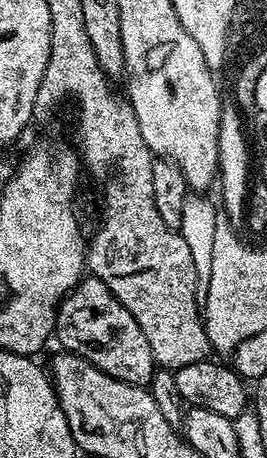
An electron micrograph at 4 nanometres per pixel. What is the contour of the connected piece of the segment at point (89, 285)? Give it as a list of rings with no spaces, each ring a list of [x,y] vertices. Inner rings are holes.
[[[91,275],[85,276],[72,292],[67,293],[60,300],[60,305],[56,309],[54,337],[55,340],[60,340],[61,350],[77,353],[79,357],[86,358],[90,365],[98,367],[103,373],[122,383],[147,386],[152,380],[154,362],[150,343],[146,343],[146,335],[142,335],[142,327],[138,327],[134,315],[130,315],[130,311],[126,311],[126,307],[122,307],[122,303],[118,303],[118,299],[110,291],[110,287],[106,287],[106,283],[102,283],[102,279]]]

